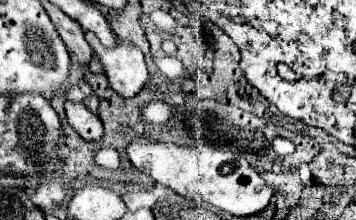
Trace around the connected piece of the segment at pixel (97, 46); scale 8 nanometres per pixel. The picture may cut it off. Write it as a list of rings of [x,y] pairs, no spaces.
[[[85,31],[85,39],[99,57],[111,89],[121,97],[135,97],[149,81],[149,73],[143,61],[143,51],[131,41],[119,41],[115,47],[103,47],[99,39]]]

